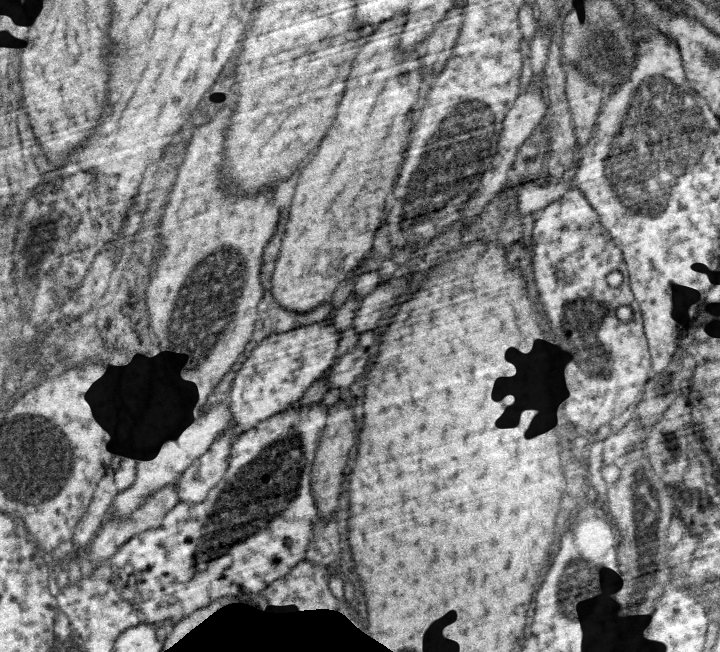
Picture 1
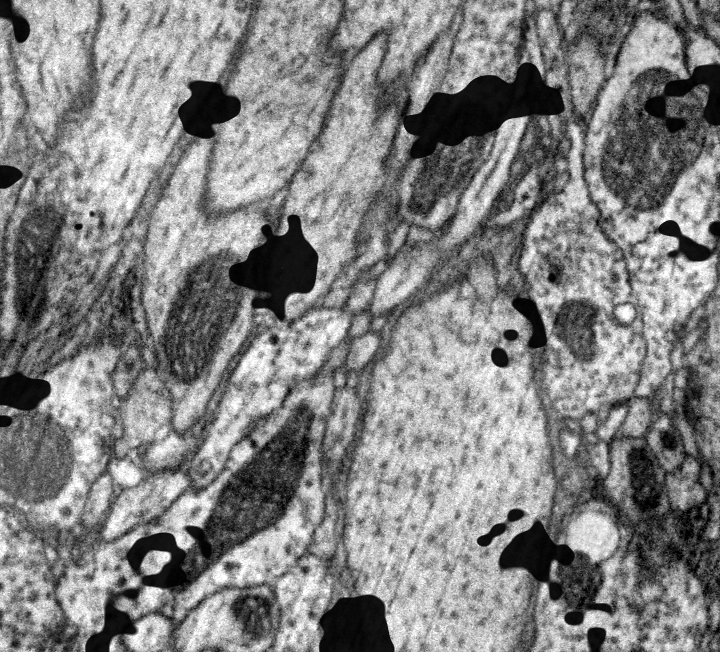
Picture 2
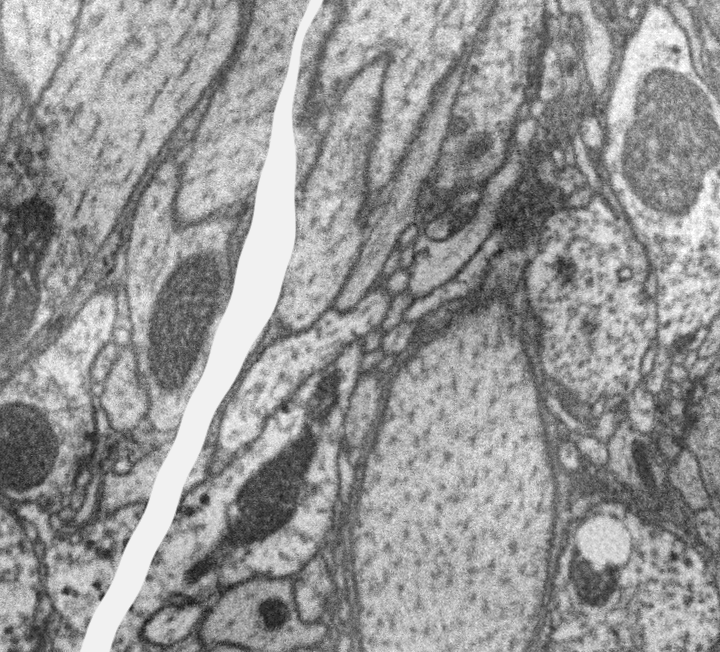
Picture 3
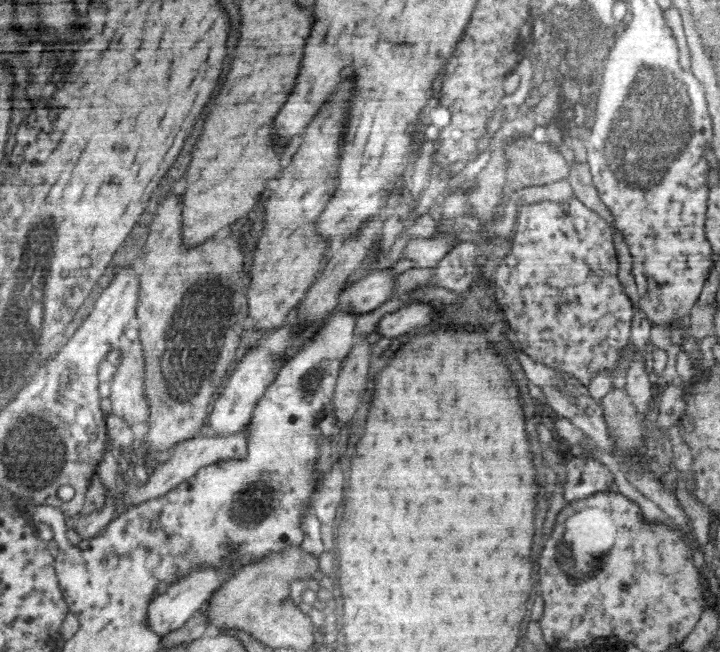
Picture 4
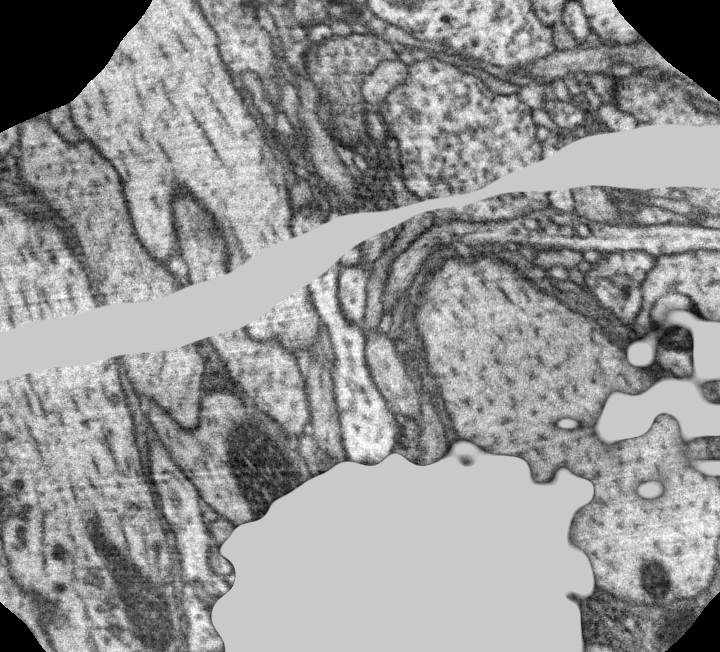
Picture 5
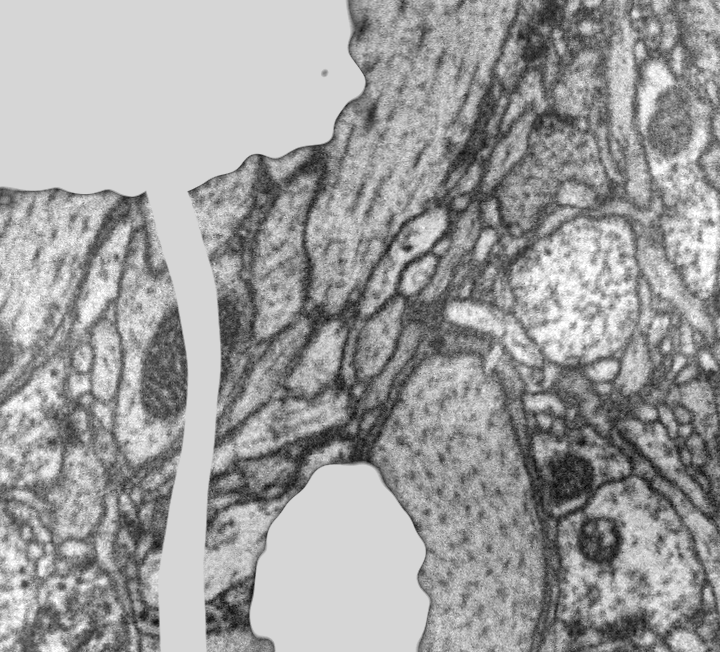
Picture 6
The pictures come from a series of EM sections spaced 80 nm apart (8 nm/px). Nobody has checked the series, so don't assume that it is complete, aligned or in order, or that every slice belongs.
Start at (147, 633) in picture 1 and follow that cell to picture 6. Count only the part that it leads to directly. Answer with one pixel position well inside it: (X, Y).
(242, 538)

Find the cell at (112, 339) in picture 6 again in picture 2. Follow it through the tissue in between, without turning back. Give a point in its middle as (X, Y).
(149, 406)

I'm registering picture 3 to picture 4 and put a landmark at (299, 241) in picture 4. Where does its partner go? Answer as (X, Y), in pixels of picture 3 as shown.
(320, 247)

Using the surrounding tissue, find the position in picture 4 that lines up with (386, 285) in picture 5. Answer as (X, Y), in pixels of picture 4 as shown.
(414, 307)

